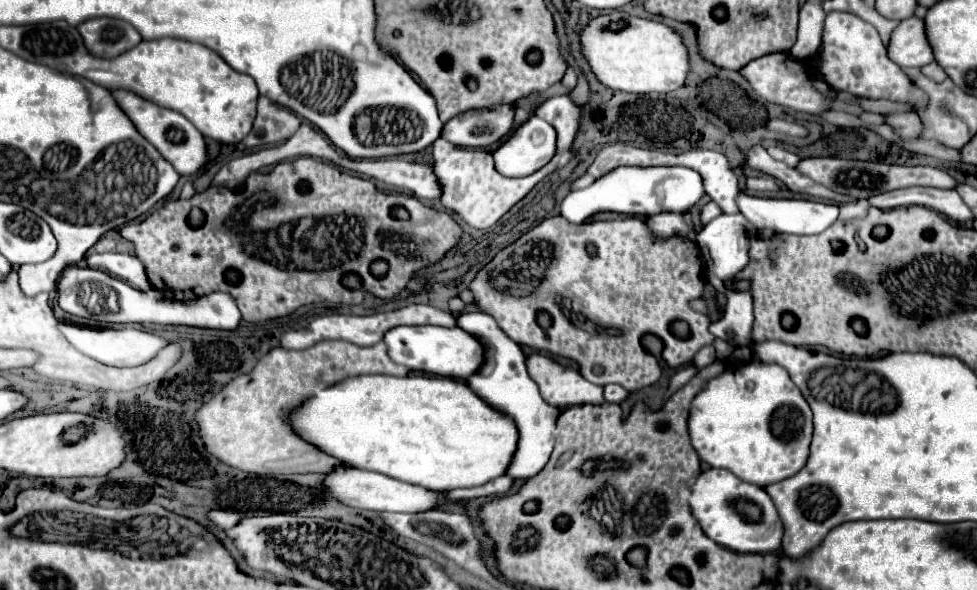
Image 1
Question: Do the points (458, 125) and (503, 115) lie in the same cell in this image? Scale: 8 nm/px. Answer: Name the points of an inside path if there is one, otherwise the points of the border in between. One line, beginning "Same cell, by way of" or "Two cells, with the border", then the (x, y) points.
Same cell, by way of (481, 118)

